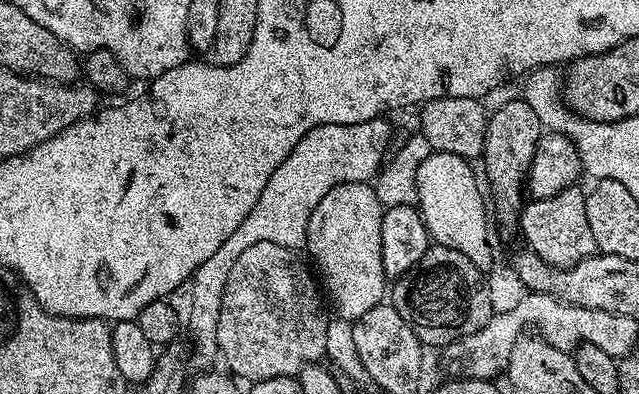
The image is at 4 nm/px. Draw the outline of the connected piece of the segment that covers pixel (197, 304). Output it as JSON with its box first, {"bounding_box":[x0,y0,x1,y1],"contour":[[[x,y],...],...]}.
{"bounding_box":[187,117,389,373],"contour":[[[378,117],[355,125],[323,125],[311,129],[311,133],[307,133],[303,141],[291,149],[283,165],[275,169],[256,201],[255,208],[244,218],[243,224],[227,237],[210,258],[197,267],[189,281],[193,285],[193,302],[191,319],[187,324],[187,331],[190,331],[193,339],[187,361],[190,368],[195,369],[194,372],[203,373],[210,370],[216,364],[215,361],[218,362],[218,325],[224,286],[227,285],[227,275],[231,273],[236,258],[248,246],[258,244],[259,241],[271,241],[272,244],[296,251],[304,248],[308,221],[320,199],[340,183],[368,183],[380,169],[385,159],[385,150],[389,147],[389,127],[385,121]]]}

